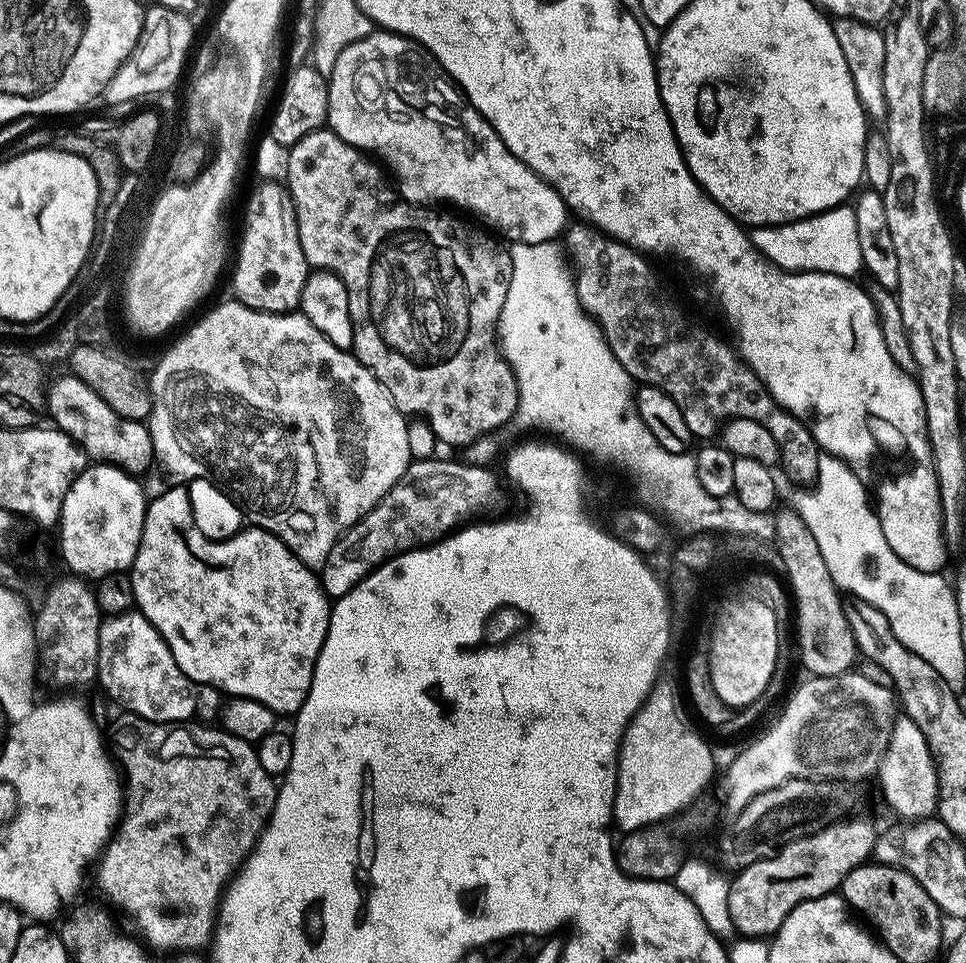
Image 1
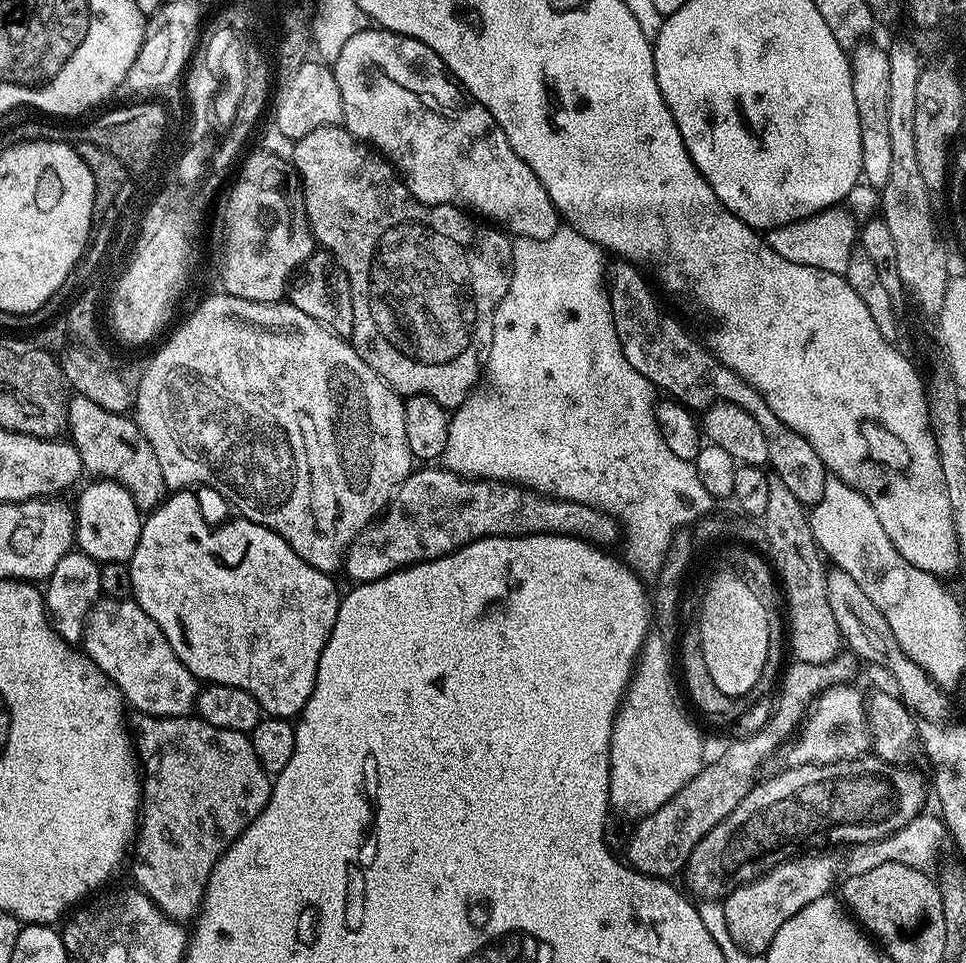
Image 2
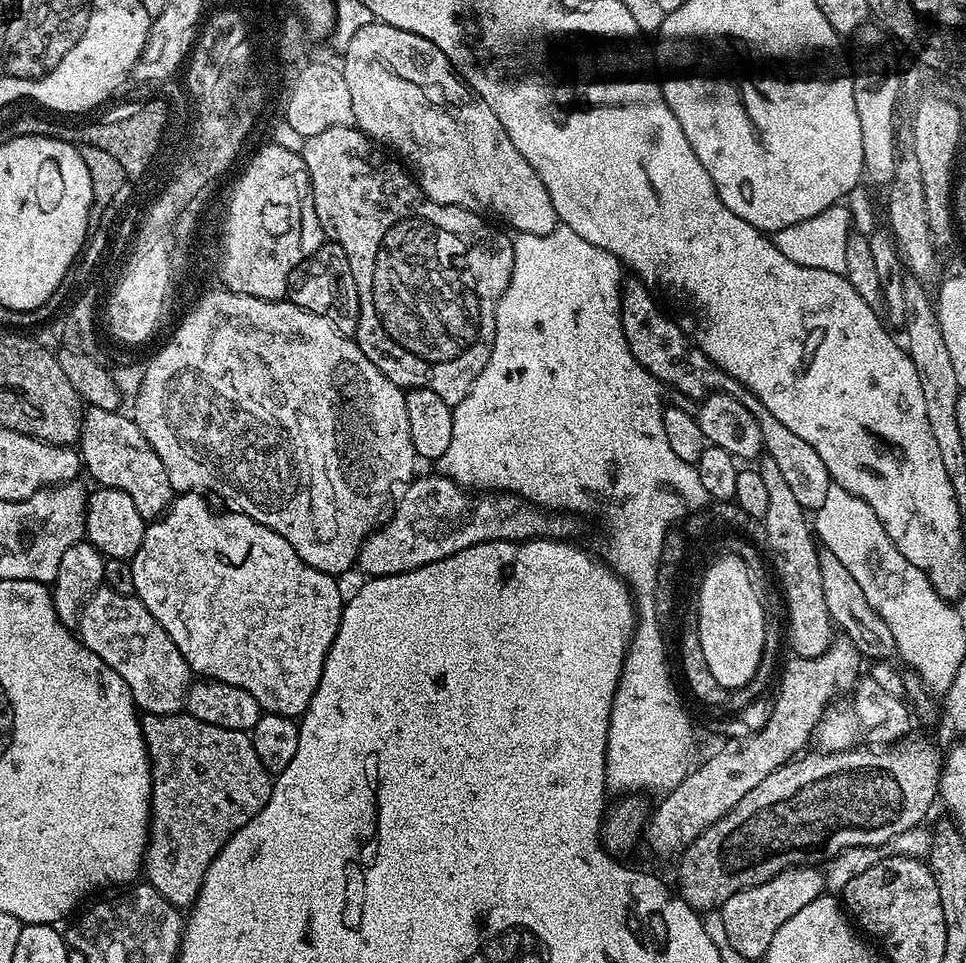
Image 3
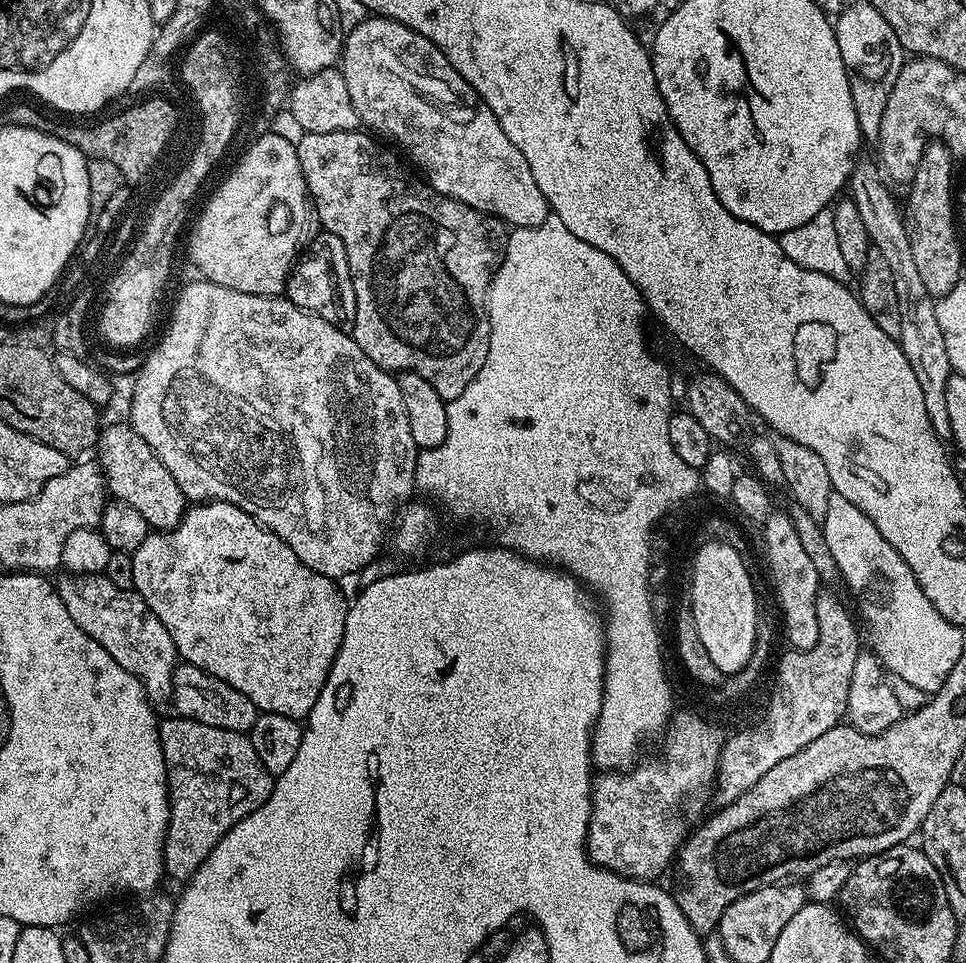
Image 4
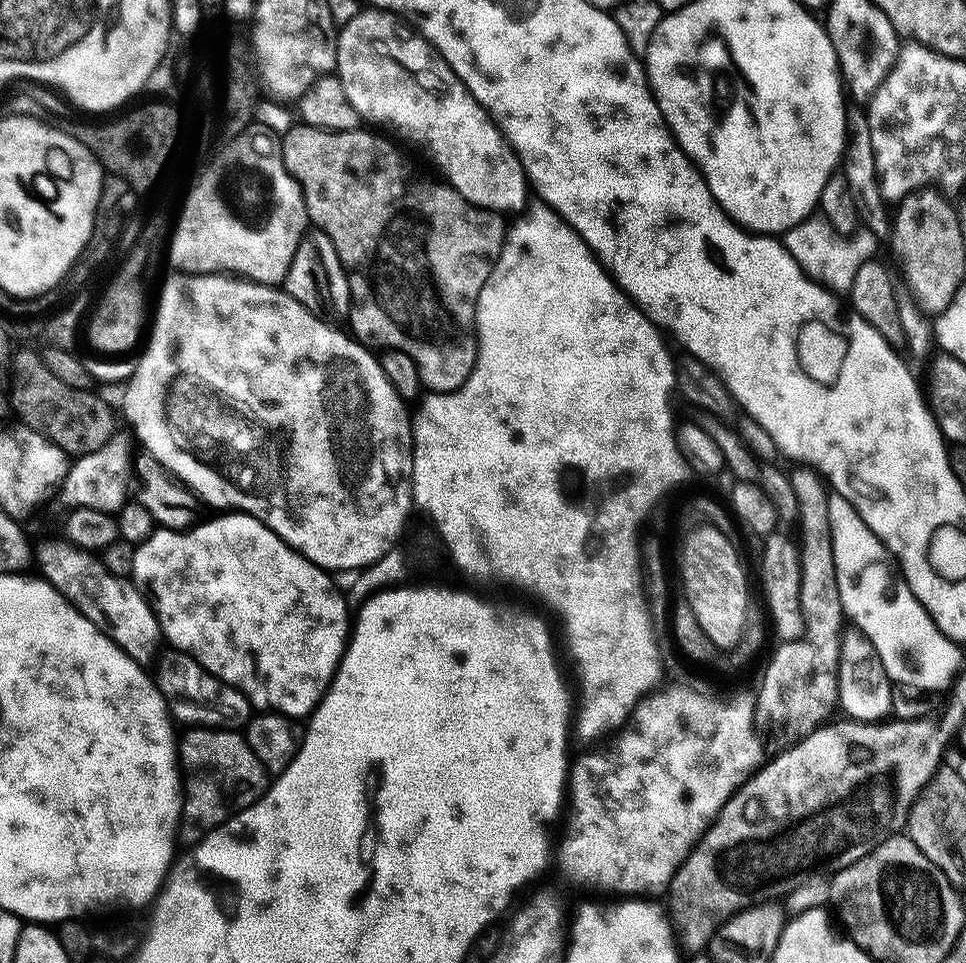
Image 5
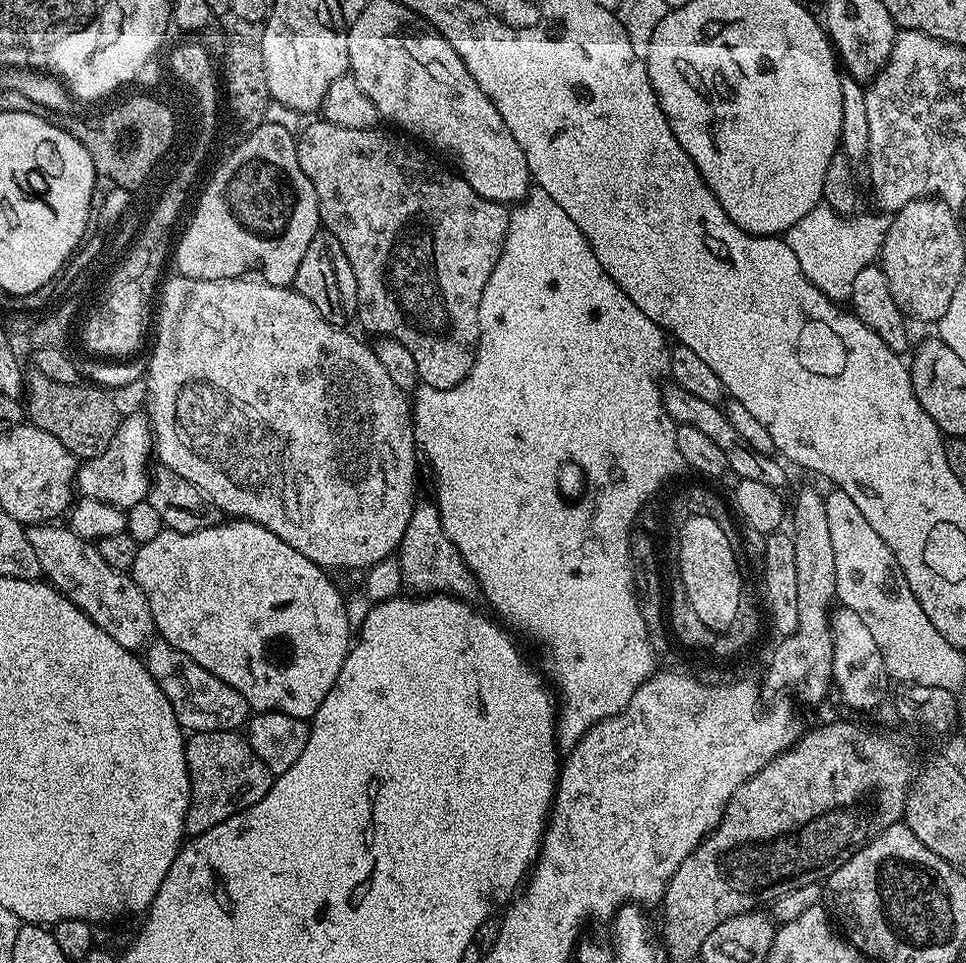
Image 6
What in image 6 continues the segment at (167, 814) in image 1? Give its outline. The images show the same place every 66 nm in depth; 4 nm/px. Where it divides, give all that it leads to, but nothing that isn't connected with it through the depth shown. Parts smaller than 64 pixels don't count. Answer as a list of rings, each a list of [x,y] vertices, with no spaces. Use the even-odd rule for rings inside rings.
[[[239,731],[193,732],[187,737],[184,757],[190,778],[188,813],[184,819],[185,833],[199,834],[210,830],[243,808],[254,806],[254,802],[272,791],[272,773],[262,758],[254,754],[247,739]]]

